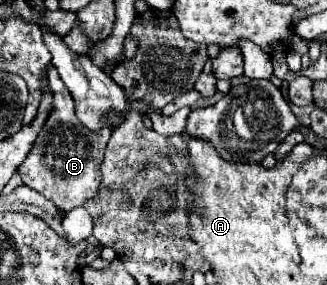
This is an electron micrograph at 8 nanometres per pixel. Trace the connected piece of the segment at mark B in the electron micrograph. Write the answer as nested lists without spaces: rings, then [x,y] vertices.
[[[53,63],[47,65],[47,79],[53,95],[53,109],[45,125],[41,127],[33,149],[29,151],[27,159],[21,163],[17,171],[23,179],[23,185],[39,191],[47,199],[51,199],[57,207],[71,211],[73,207],[83,205],[85,199],[97,193],[97,187],[101,183],[99,165],[105,155],[105,145],[111,137],[111,127],[103,125],[99,131],[85,129],[75,115],[73,95],[67,91]]]

